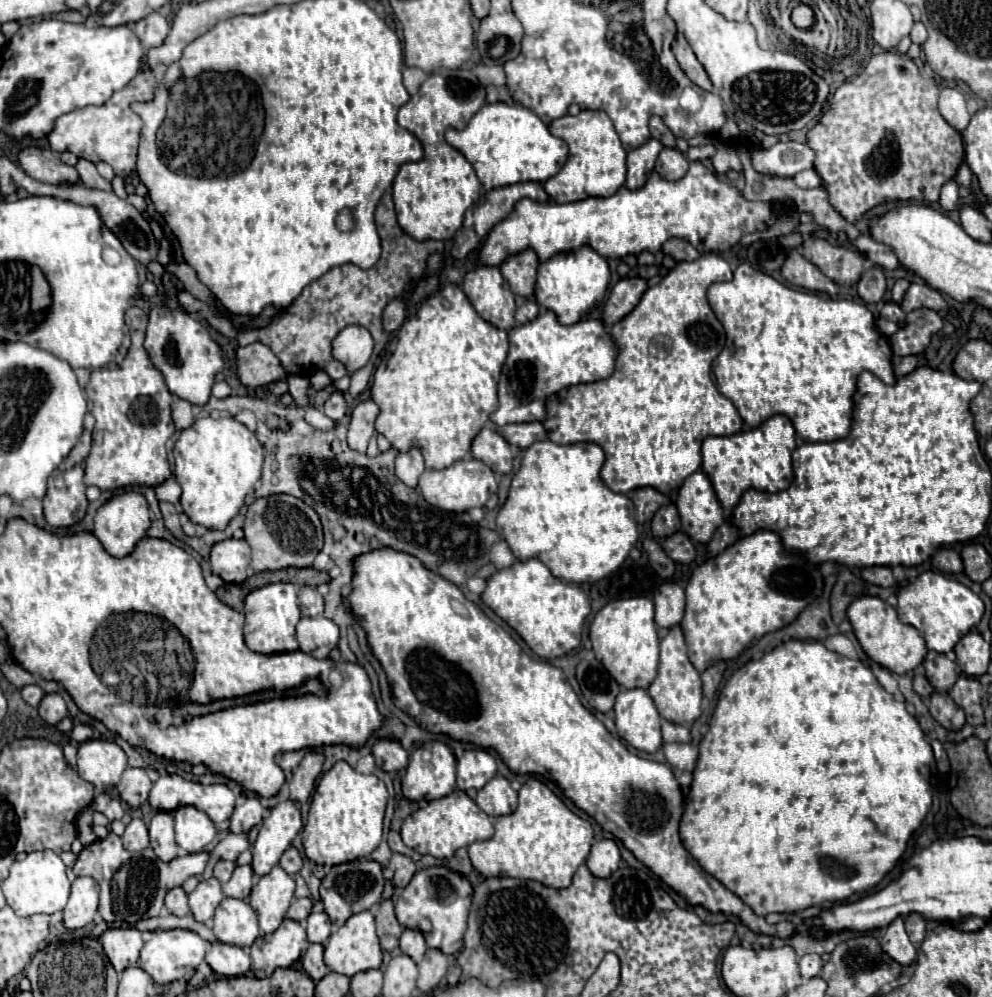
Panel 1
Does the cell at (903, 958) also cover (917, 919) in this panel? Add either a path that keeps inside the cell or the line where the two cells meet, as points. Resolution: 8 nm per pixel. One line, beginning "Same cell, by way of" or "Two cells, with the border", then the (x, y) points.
Two cells, with the border (904, 917), (904, 923), (907, 934), (909, 935), (911, 942), (918, 947)

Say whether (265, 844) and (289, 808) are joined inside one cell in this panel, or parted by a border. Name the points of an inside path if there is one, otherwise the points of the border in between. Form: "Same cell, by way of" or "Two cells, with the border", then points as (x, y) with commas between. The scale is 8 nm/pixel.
Same cell, by way of (269, 839), (277, 815)

